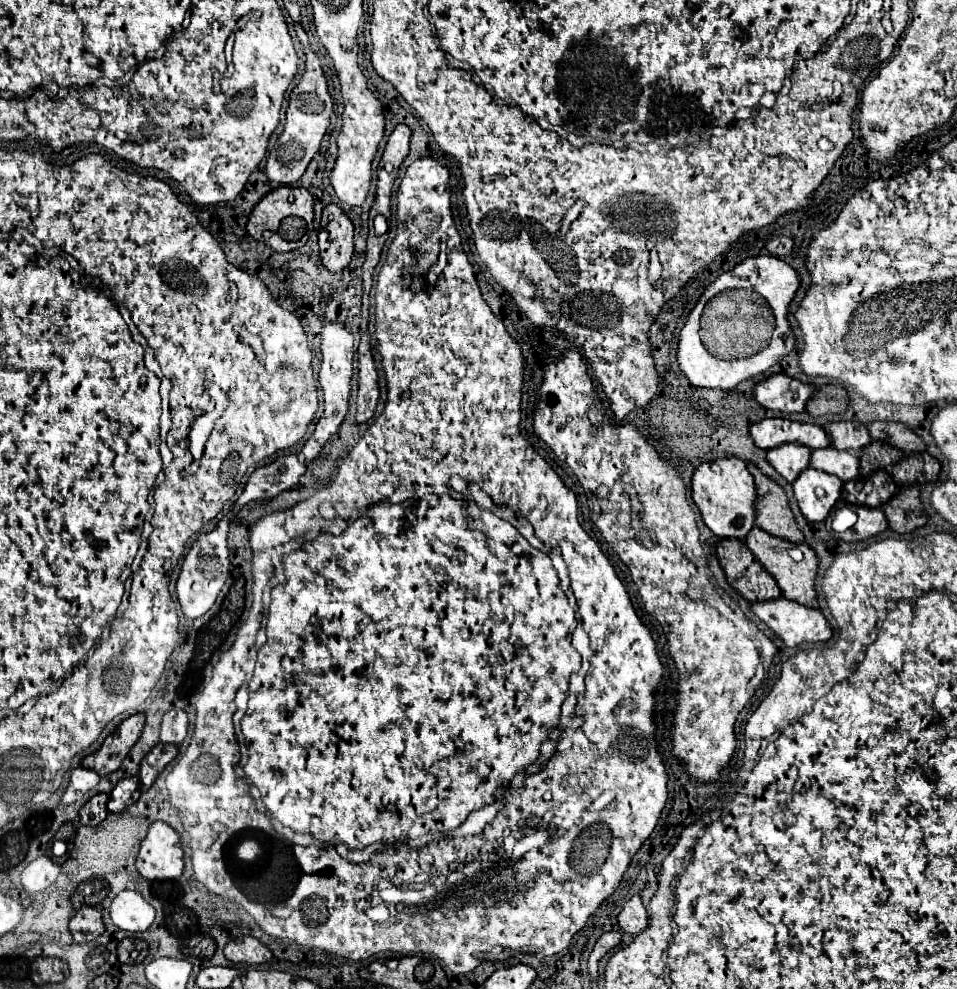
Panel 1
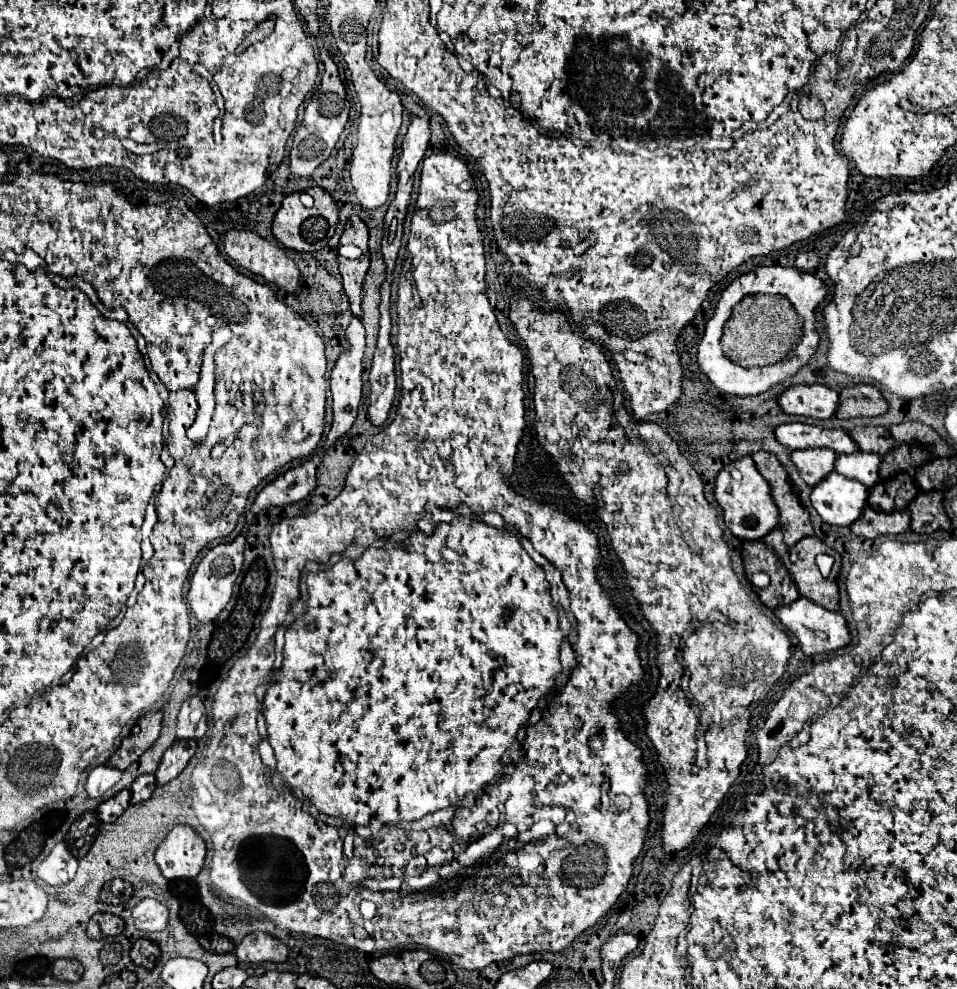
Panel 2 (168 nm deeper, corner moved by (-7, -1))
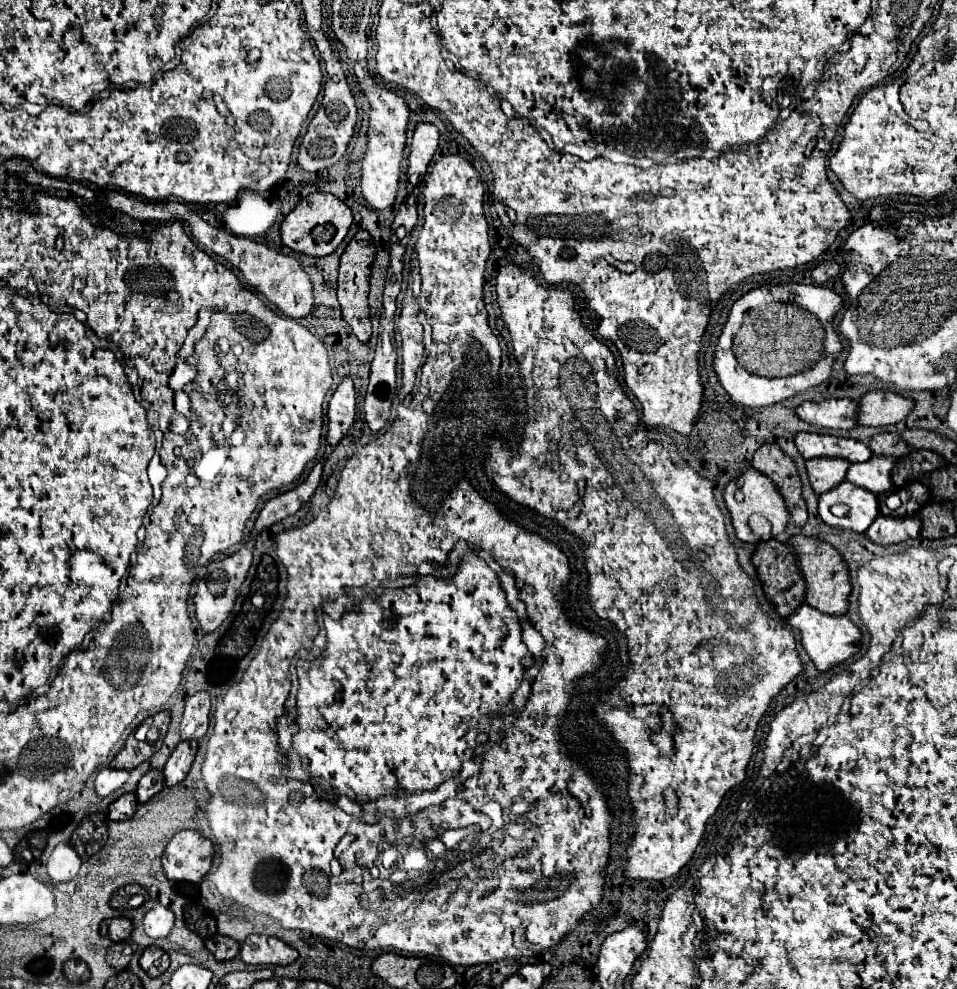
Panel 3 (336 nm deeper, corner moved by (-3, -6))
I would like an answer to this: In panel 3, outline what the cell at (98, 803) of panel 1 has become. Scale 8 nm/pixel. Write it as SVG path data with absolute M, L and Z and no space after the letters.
M123 794L109 806L109 820L129 820L137 812L137 796Z

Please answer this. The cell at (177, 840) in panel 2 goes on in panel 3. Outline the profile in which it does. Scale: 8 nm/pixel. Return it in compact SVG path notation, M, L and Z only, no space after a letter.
M197 830L177 832L163 852L163 870L169 880L201 882L213 862L213 842Z

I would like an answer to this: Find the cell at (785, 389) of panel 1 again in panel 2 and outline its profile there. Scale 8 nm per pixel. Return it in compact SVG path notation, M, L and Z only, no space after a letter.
M791 385L785 389L777 403L785 413L827 419L835 413L839 393L825 385Z

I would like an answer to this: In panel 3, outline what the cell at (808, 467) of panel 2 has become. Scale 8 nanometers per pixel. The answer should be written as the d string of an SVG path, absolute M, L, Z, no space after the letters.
M811 458L807 460L807 472L811 486L817 494L827 492L829 488L837 486L845 480L845 470L849 470L849 462L841 458Z

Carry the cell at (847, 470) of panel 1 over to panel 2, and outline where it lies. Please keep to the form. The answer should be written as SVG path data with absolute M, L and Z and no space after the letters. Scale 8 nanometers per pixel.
M851 453L851 455L837 455L835 471L861 481L865 487L873 487L877 483L877 469L879 469L879 455L875 453Z

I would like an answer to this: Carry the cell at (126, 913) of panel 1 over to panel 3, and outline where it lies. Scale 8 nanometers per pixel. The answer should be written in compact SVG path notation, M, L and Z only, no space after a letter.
M155 906L153 910L149 910L145 914L143 928L145 928L147 936L151 936L151 938L167 938L173 930L173 922L175 922L175 916L169 908Z

